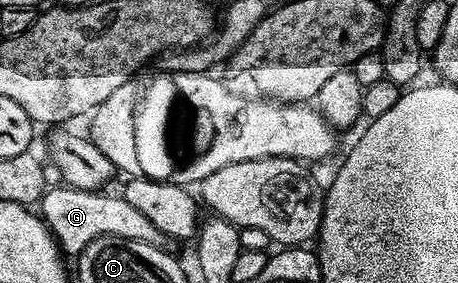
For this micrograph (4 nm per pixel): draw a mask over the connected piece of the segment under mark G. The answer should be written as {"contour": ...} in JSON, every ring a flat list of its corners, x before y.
{"contour":[[64,183,59,187,60,189,48,188,44,193,41,216,64,254,78,255,90,241,98,237,137,239,141,243,160,247,168,244,168,237,153,227,153,223,149,223,149,219,145,219,145,215,141,215,141,211,137,211,137,207,133,207,133,203,121,195,110,197,107,191,72,189]]}

